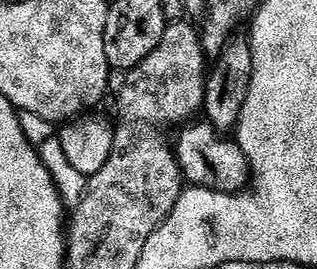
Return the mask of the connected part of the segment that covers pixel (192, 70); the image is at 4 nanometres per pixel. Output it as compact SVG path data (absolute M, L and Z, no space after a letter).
M168 23L165 37L161 37L161 45L157 45L157 49L153 49L145 61L122 76L119 103L129 118L139 123L182 124L202 112L209 63L204 59L206 56L200 32L196 28L194 31L189 23Z

